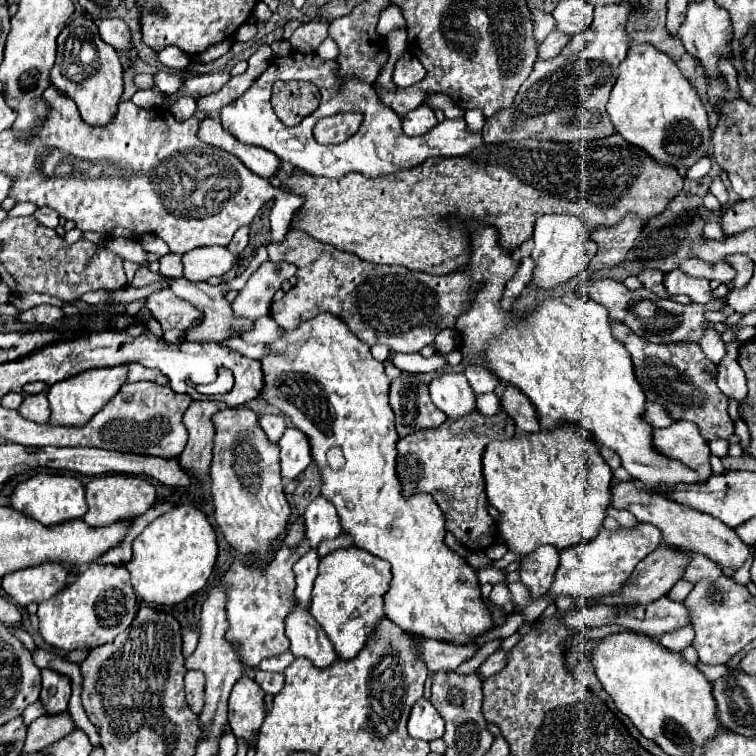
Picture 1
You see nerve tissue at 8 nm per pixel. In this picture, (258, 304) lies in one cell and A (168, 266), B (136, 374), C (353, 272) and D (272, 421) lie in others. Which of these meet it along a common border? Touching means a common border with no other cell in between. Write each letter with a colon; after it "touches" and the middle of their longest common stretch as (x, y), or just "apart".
A: apart
B: apart
C: touches (287, 262)
D: apart

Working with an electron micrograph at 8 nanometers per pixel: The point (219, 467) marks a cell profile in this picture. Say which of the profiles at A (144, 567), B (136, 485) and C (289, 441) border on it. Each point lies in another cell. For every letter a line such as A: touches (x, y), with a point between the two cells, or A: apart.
A: touches (215, 528)
B: apart
C: touches (278, 463)

